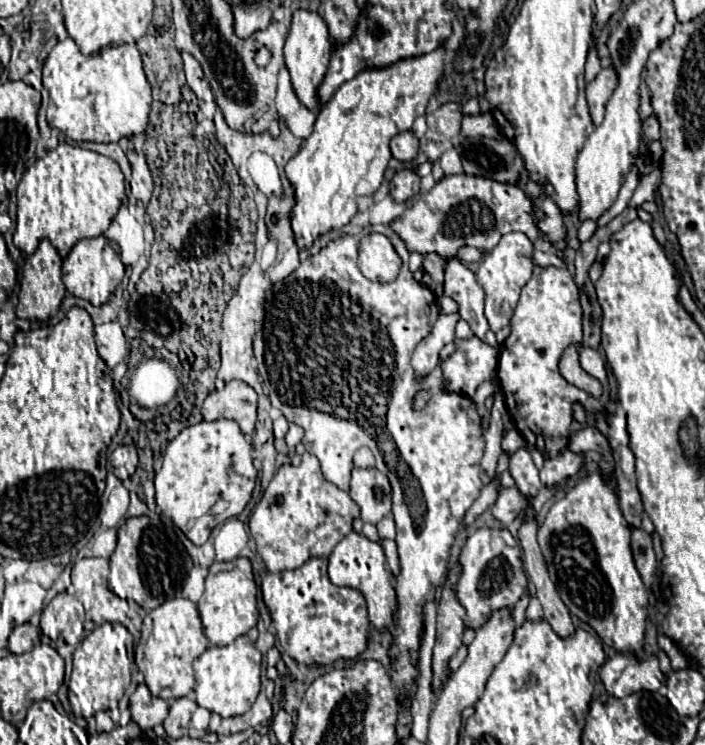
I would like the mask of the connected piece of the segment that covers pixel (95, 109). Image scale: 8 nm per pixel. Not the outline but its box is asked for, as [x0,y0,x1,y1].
[43,41,151,143]

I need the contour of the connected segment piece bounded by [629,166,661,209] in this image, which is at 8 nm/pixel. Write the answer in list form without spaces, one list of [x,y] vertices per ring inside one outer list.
[[[657,166],[655,171],[651,171],[649,175],[641,177],[639,187],[637,187],[635,193],[633,193],[629,207],[637,209],[643,201],[653,201],[653,195],[655,195],[655,191],[657,191],[657,185],[659,185],[659,183],[661,183],[661,170]]]

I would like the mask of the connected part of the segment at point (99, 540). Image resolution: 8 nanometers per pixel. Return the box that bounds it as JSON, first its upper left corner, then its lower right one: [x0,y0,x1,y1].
[92,528,117,556]

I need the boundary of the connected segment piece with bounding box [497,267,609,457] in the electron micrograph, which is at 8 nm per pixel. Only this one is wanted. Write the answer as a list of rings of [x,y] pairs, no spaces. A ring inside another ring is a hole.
[[[547,267],[547,269],[535,269],[533,277],[529,279],[529,283],[521,289],[521,299],[515,307],[515,313],[511,317],[511,335],[505,339],[505,343],[501,345],[501,355],[499,355],[499,367],[497,367],[497,381],[501,385],[501,391],[505,395],[505,405],[509,415],[515,421],[517,431],[523,435],[523,439],[537,447],[543,455],[557,455],[557,451],[567,449],[569,443],[569,425],[573,421],[571,415],[571,405],[575,401],[581,401],[587,415],[593,415],[595,419],[599,419],[601,407],[609,401],[609,383],[607,383],[607,371],[605,371],[605,363],[601,359],[601,355],[593,349],[593,347],[585,347],[583,345],[583,309],[579,303],[579,289],[571,277],[571,273],[567,269],[557,269],[557,267]],[[569,345],[581,345],[581,353],[579,353],[579,363],[581,369],[587,371],[591,377],[595,377],[601,387],[603,393],[601,397],[593,397],[591,393],[567,383],[563,379],[563,375],[559,373],[559,359],[565,353],[565,349]]]

